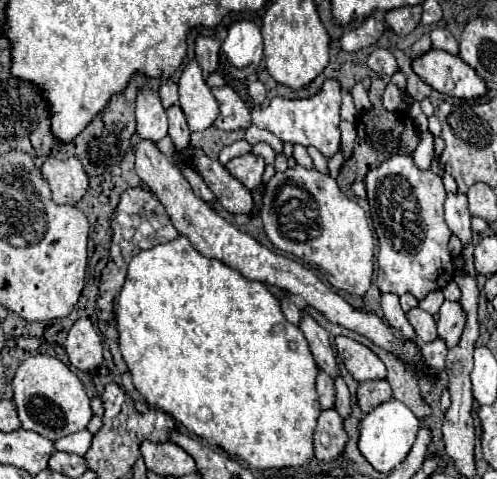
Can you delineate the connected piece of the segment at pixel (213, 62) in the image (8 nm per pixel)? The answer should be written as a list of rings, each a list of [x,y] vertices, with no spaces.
[[[207,36],[197,38],[195,56],[197,56],[197,62],[199,62],[205,78],[209,78],[219,66],[219,46],[221,44],[215,38],[207,38]]]

